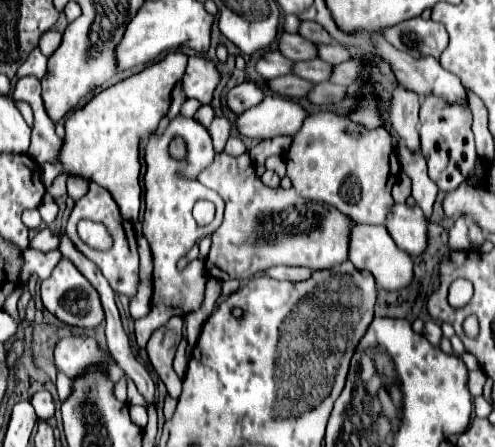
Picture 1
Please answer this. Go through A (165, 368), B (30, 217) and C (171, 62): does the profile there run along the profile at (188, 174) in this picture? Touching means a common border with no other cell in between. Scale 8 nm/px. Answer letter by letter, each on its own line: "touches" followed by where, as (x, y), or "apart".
A: touches (160, 327)
B: apart
C: touches (147, 135)

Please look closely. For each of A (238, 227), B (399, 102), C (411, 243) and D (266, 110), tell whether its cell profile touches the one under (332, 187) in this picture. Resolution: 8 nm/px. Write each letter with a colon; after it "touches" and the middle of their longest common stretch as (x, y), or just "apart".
A: touches (324, 203)
B: touches (393, 132)
C: touches (388, 213)
D: touches (300, 126)

